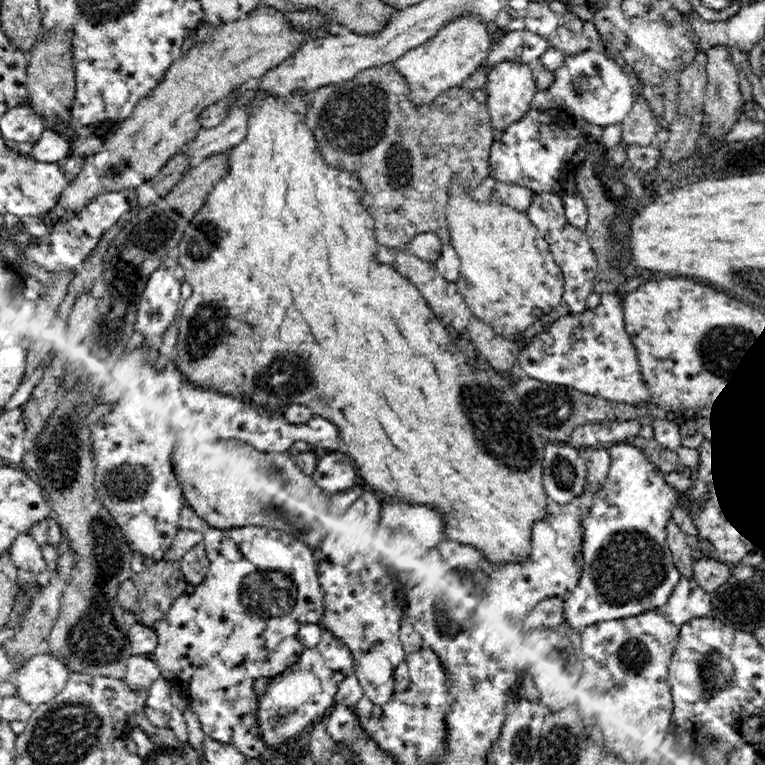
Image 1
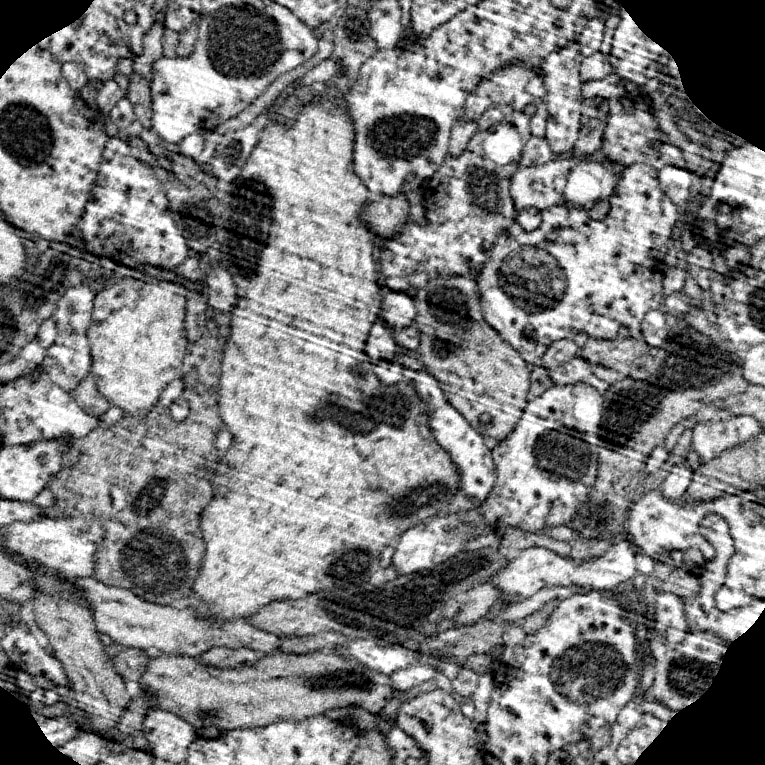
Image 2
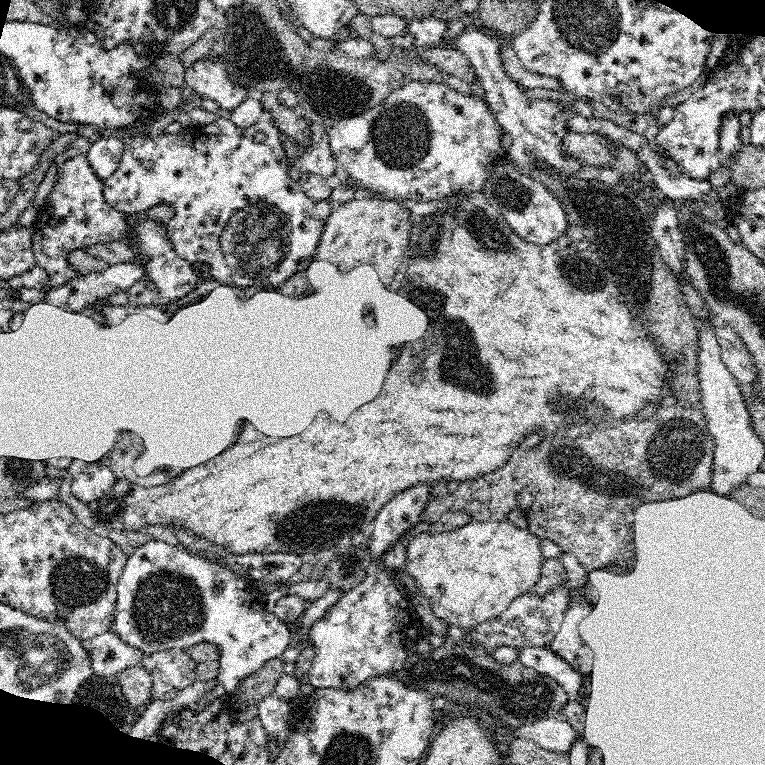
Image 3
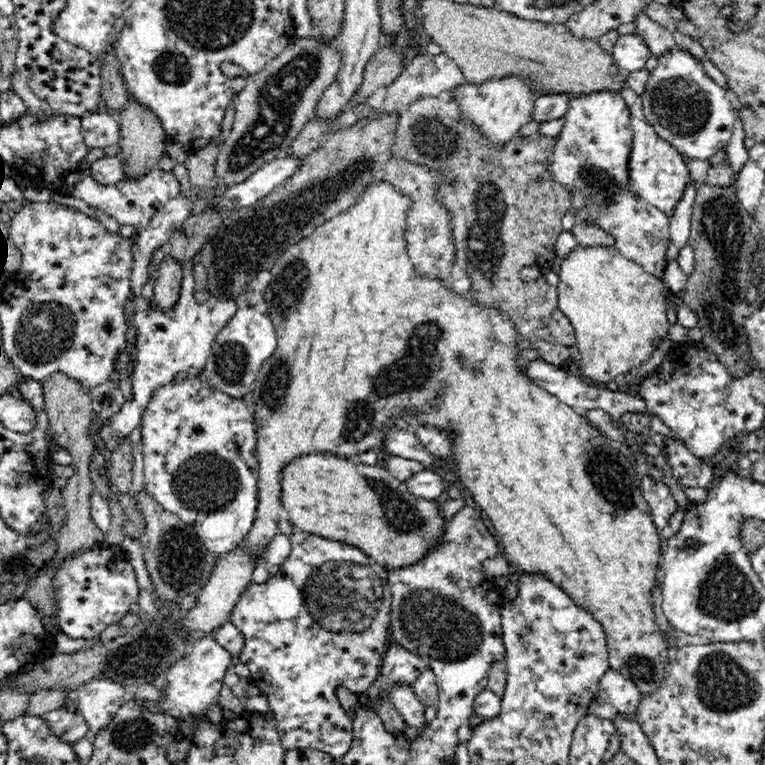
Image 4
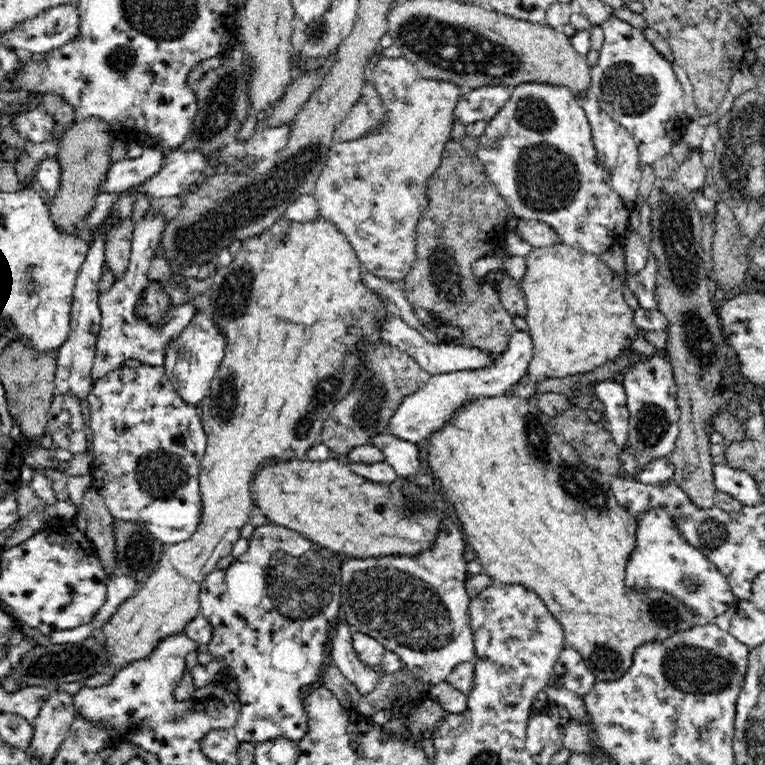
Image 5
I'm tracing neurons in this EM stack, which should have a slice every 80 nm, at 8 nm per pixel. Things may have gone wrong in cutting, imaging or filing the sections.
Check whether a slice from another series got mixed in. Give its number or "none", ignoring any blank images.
none

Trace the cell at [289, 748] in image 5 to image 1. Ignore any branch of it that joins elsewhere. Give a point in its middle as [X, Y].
[223, 758]

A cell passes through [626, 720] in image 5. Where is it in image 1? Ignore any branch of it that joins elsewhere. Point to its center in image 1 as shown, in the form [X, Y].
[625, 696]

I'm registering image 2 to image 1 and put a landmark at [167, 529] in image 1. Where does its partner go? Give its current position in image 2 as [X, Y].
[564, 392]

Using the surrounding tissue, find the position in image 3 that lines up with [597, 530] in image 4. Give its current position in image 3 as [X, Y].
[256, 502]

